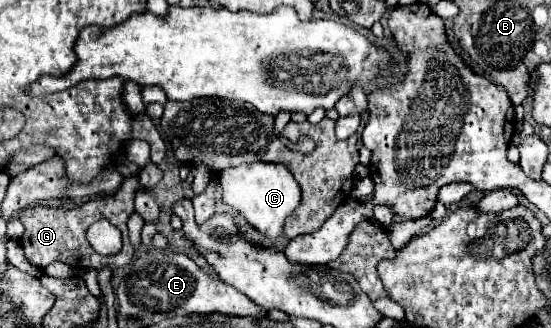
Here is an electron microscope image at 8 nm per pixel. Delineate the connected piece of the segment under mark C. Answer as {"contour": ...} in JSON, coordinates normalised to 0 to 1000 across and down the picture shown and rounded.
{"contour":[[[468,491],[417,509],[399,527],[399,570],[403,613],[436,643],[454,686],[461,686],[472,710],[479,710],[490,729],[501,729],[512,710],[515,668],[544,619],[544,564],[512,497]]]}

